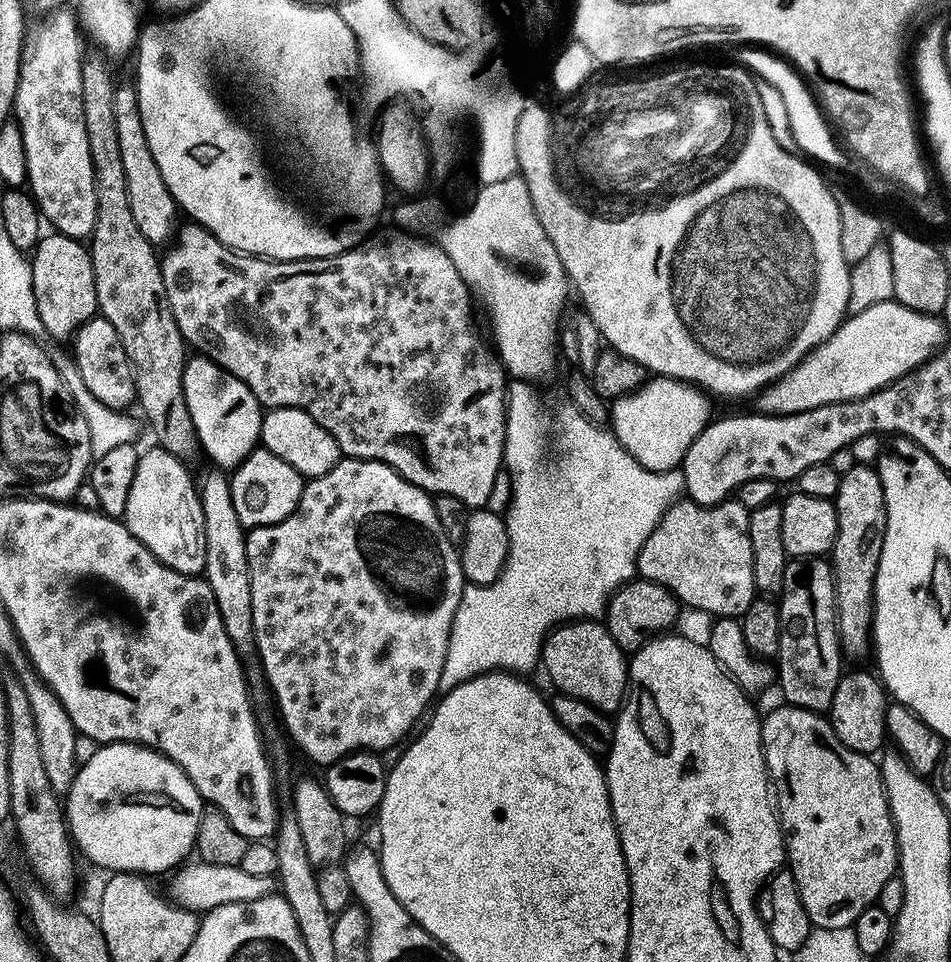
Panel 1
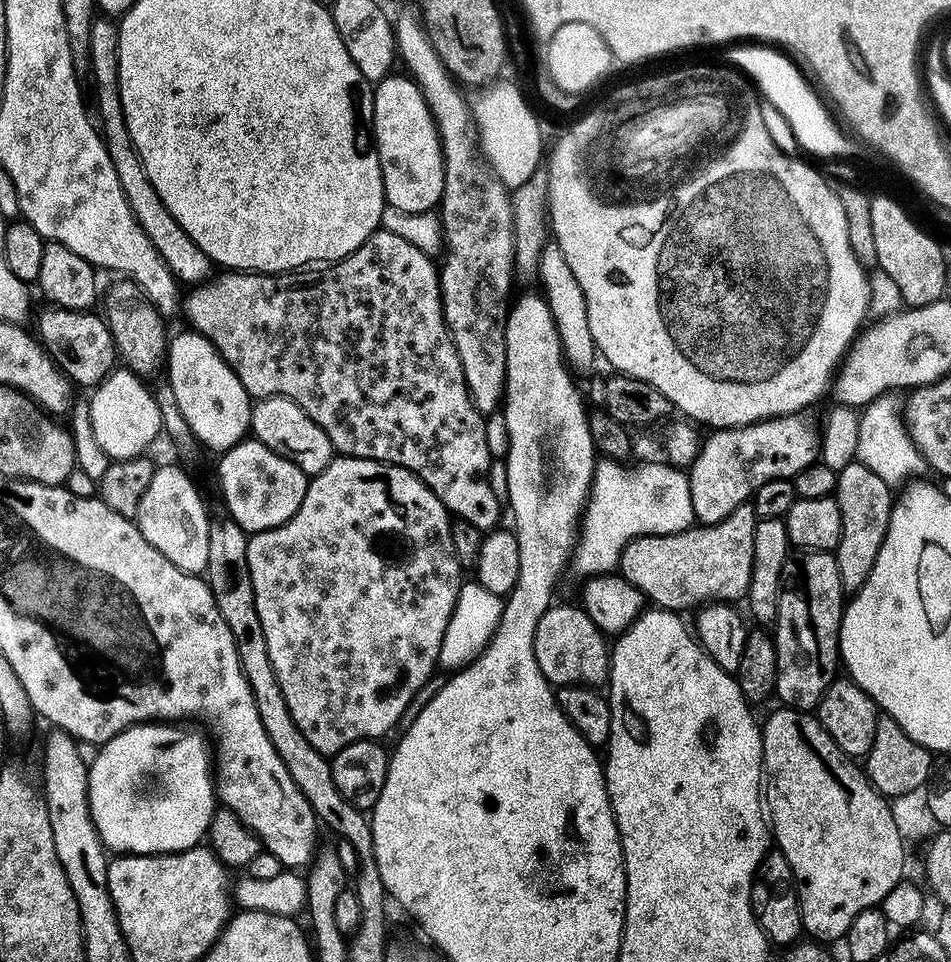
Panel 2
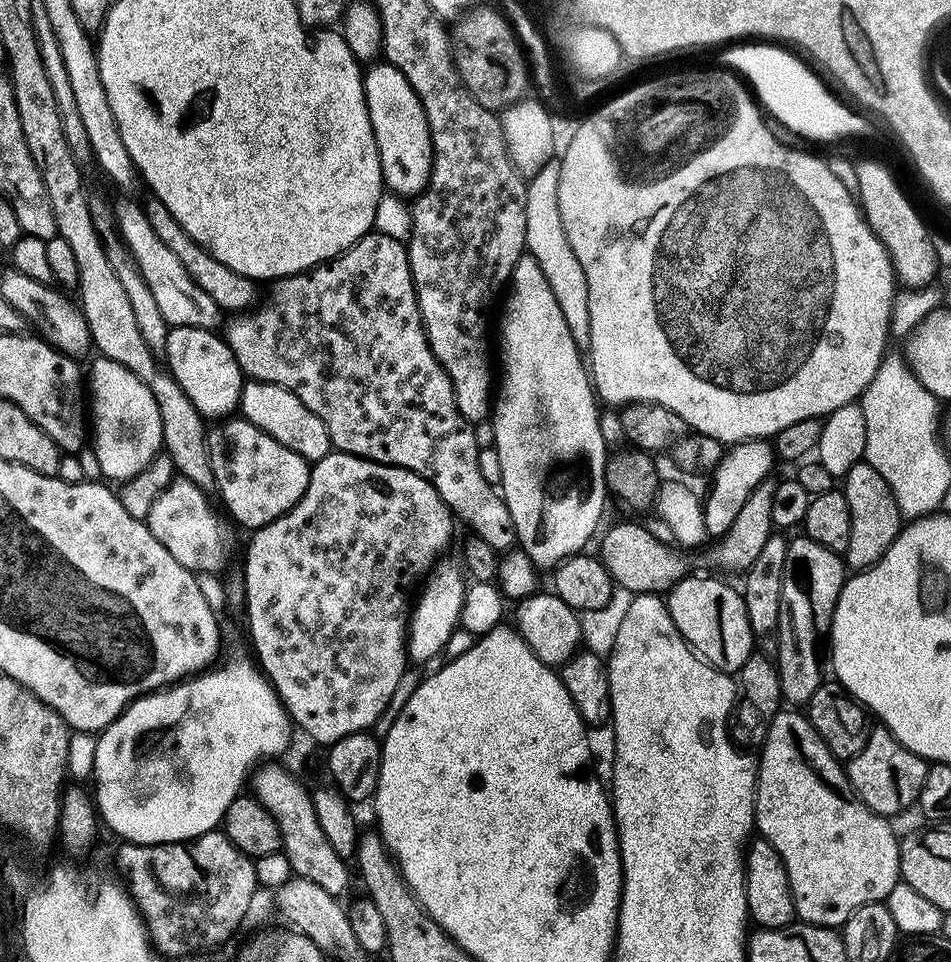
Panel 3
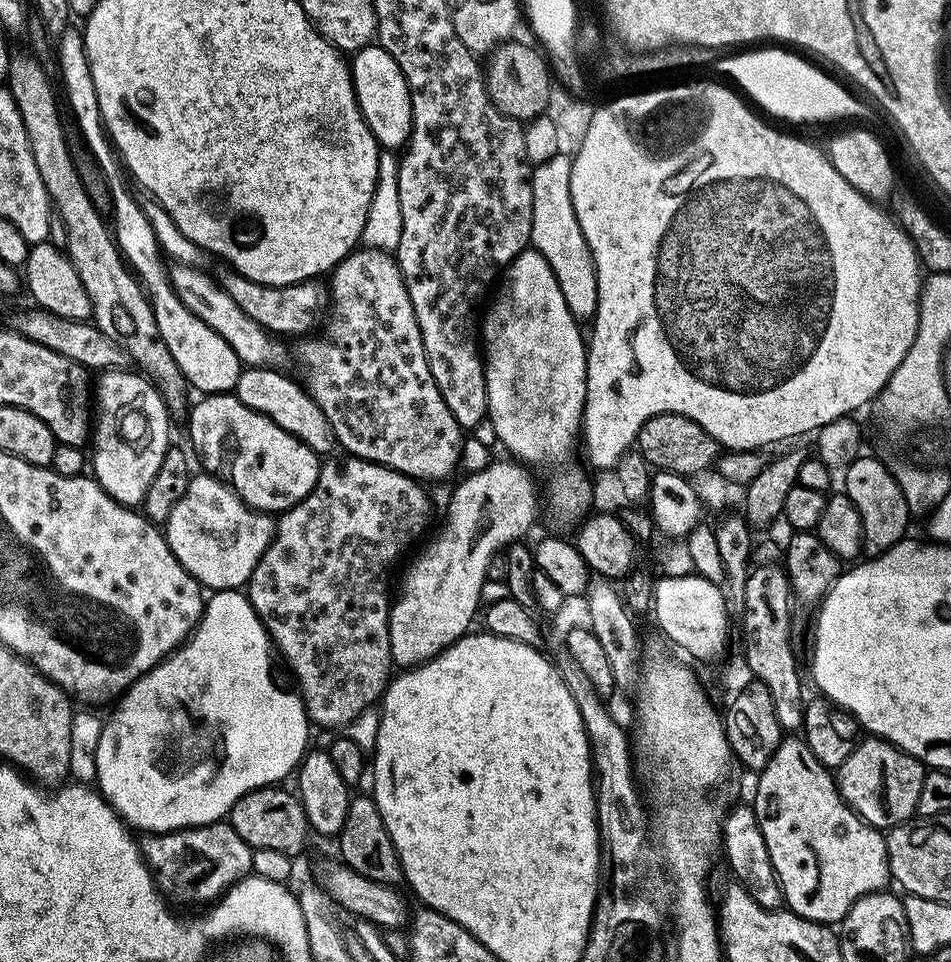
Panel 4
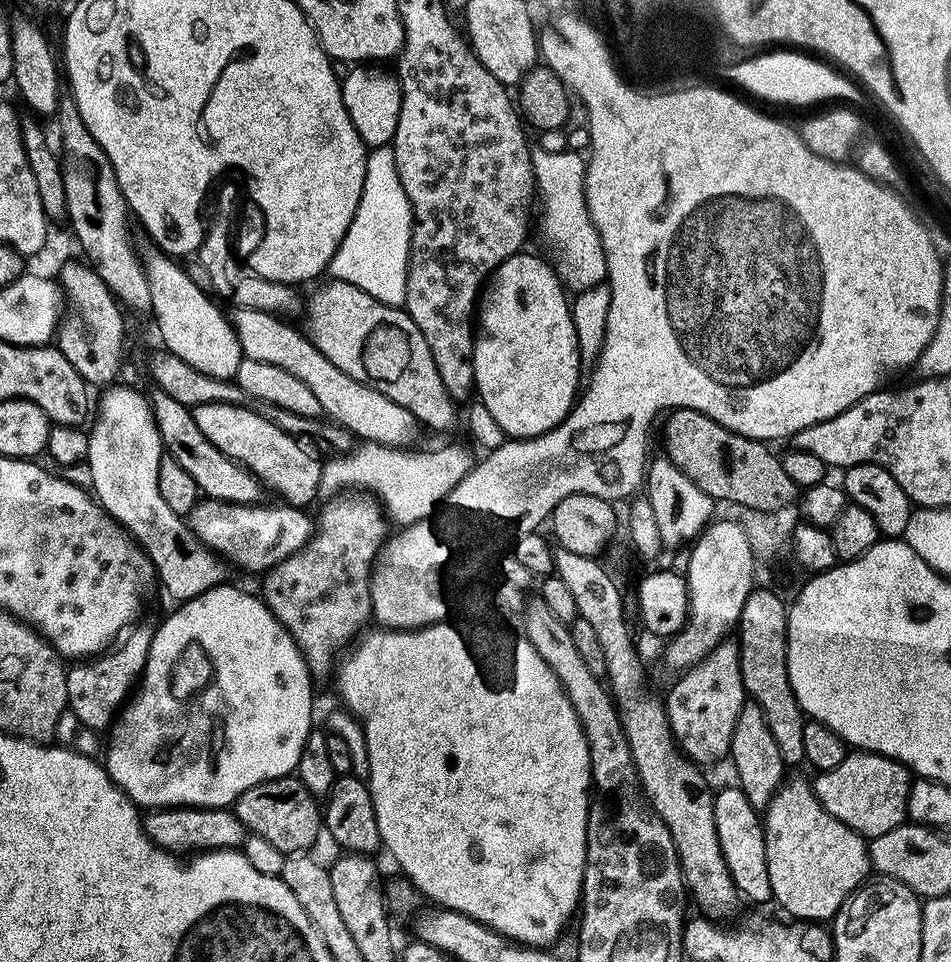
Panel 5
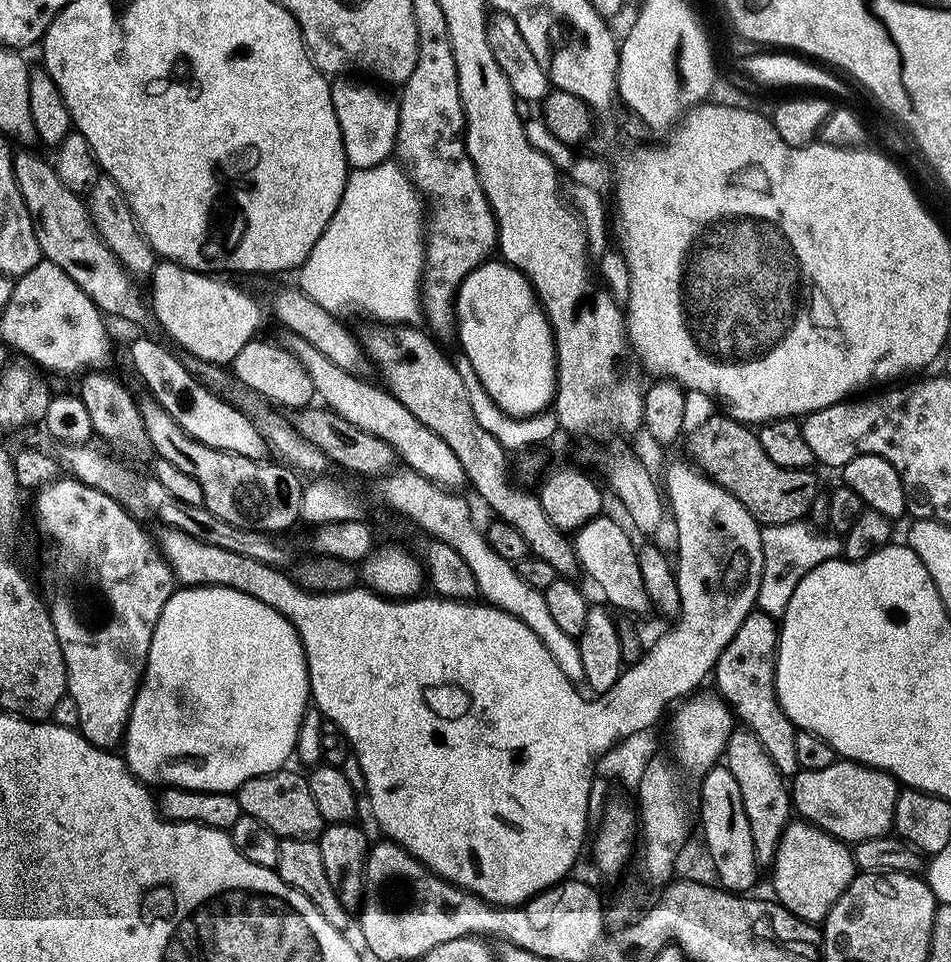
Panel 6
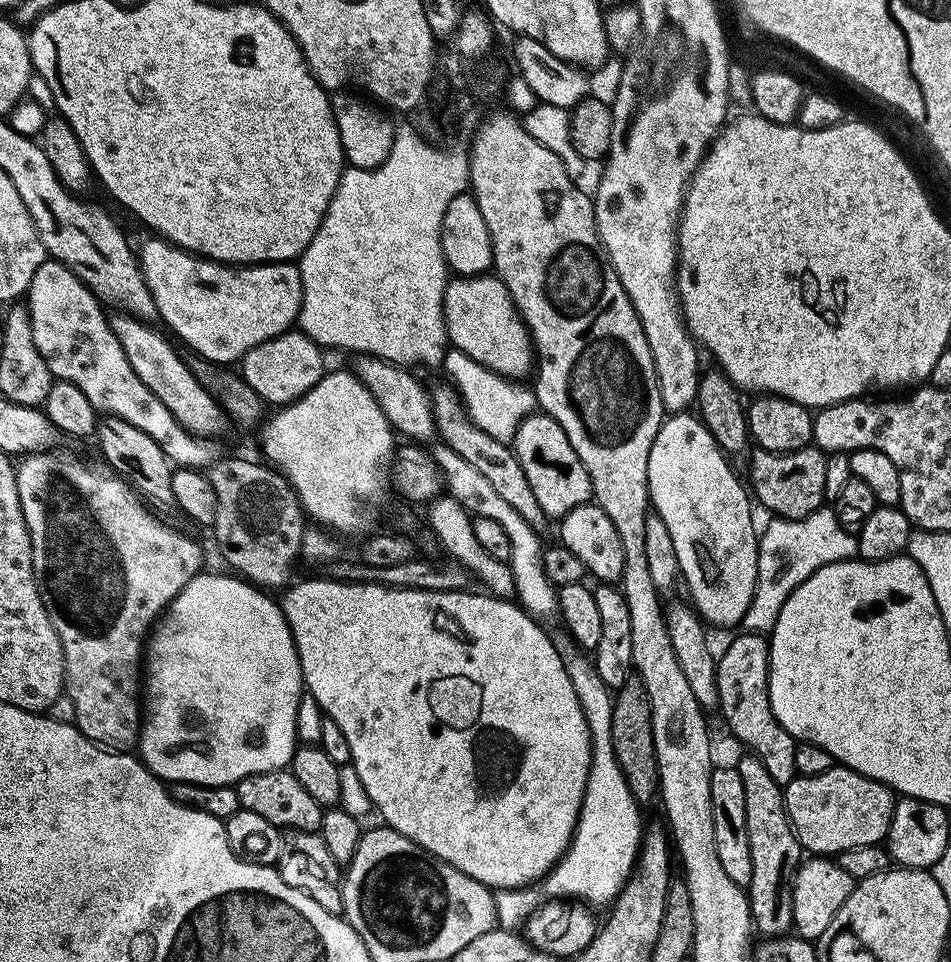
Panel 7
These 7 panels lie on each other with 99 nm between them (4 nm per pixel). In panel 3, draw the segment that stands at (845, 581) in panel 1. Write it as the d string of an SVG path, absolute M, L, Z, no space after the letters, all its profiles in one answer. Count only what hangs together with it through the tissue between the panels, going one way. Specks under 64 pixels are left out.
M867 462L854 465L842 477L842 483L846 502L850 502L850 546L846 546L842 555L849 569L863 570L877 564L882 554L890 550L894 538L898 538L900 533L902 517L890 486L886 486L886 478L882 478L882 474Z

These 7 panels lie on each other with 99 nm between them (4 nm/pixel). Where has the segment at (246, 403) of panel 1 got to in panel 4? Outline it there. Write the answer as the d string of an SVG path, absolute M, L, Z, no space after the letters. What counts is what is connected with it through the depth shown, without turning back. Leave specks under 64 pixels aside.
M69 26L57 41L56 60L60 62L60 78L64 82L64 92L62 94L68 98L66 108L72 111L72 116L76 119L76 126L84 138L85 144L92 151L91 161L99 169L101 176L108 184L111 203L114 205L114 215L116 214L116 228L114 224L114 239L116 247L120 250L120 255L124 257L129 269L140 281L145 292L148 293L152 301L154 318L158 322L158 334L170 346L170 354L174 354L174 362L178 362L178 370L188 379L189 385L193 389L197 388L200 394L228 394L233 391L242 371L242 365L238 354L226 346L226 338L222 334L214 334L202 318L190 314L186 306L182 306L182 298L172 285L172 277L169 269L164 268L165 257L162 255L159 242L155 240L154 230L151 229L150 222L146 220L141 208L141 201L134 200L128 188L124 185L126 181L125 173L122 171L121 161L114 151L111 140L100 118L98 110L98 94L94 94L94 80L90 74L88 56L85 54L84 33L79 27Z

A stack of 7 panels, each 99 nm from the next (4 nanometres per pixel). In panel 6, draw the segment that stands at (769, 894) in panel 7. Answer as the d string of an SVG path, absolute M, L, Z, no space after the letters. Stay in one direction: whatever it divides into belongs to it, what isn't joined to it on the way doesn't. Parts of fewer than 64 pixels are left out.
M743 726L737 727L730 734L722 760L730 770L730 774L734 774L738 787L742 789L742 806L746 810L747 820L750 821L750 835L754 838L756 863L760 866L771 865L776 859L782 834L794 816L786 777L780 773L778 766L774 766L762 742L758 742L756 735Z

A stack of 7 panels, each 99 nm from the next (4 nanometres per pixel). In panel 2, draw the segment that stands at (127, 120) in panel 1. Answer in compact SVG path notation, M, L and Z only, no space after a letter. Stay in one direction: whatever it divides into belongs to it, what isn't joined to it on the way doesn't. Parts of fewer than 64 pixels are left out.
M97 18L92 24L88 53L90 55L90 76L96 79L96 108L100 111L101 121L99 120L99 123L102 125L102 139L108 145L110 162L114 162L114 170L118 170L118 182L122 182L126 202L130 206L134 218L142 226L142 230L146 230L146 238L150 238L150 242L154 242L154 250L158 250L158 254L162 254L162 258L170 266L181 285L202 284L213 275L212 259L200 249L198 242L194 242L194 238L190 238L190 234L186 234L186 230L182 230L182 226L178 226L178 222L174 222L174 214L170 214L170 210L166 210L162 198L158 198L158 190L154 190L146 170L142 166L140 156L136 152L136 147L132 145L130 134L126 130L122 98L120 97L120 79L118 78L119 45L120 34L117 21L112 18Z

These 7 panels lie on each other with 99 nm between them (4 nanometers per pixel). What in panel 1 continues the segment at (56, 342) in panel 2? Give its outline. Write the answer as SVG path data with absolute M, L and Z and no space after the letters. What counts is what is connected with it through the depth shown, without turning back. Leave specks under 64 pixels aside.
M99 314L93 316L78 329L71 344L70 355L76 362L76 369L82 374L82 382L86 382L86 390L90 390L90 394L94 394L98 402L117 410L131 409L128 407L137 403L130 363L118 340L118 333L110 322Z

